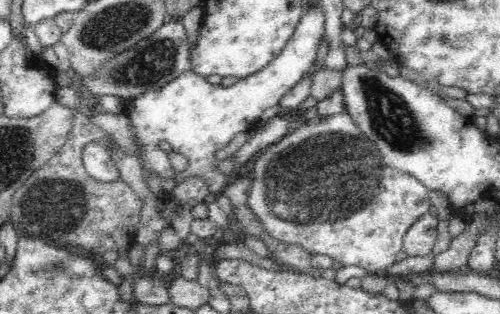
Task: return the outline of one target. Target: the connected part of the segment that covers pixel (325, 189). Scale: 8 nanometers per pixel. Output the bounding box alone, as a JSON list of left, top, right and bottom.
[246,109,431,274]

